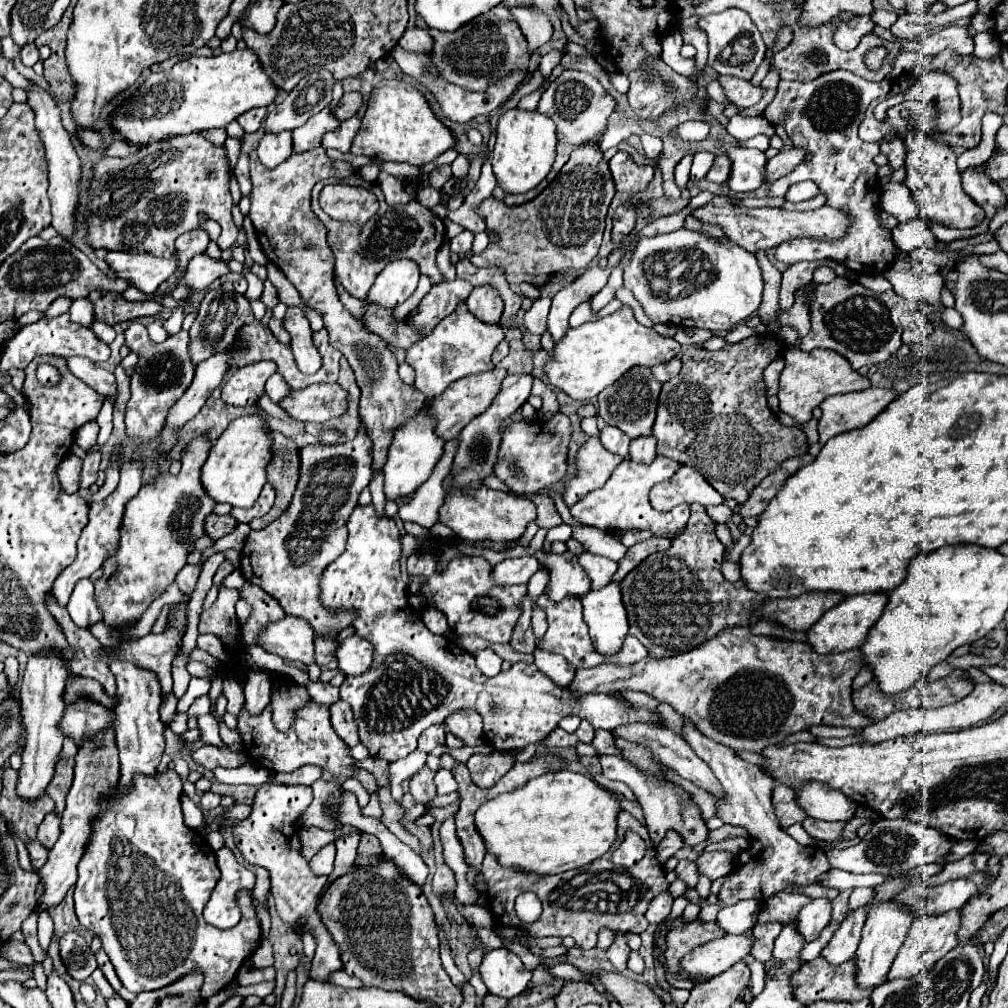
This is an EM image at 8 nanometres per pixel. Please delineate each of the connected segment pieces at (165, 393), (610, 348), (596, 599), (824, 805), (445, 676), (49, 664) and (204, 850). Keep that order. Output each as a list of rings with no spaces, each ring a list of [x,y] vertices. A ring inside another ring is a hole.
[[[131,322],[131,326],[125,330],[125,344],[131,348],[131,352],[137,352],[141,356],[131,378],[131,398],[127,404],[125,426],[127,434],[135,438],[135,446],[143,446],[161,432],[169,406],[173,406],[173,402],[177,402],[187,390],[195,368],[189,362],[189,334],[185,330],[169,336],[161,344],[155,344],[149,340],[147,328],[141,322]]]
[[[629,306],[577,328],[569,328],[567,334],[553,346],[553,354],[545,364],[545,376],[551,386],[563,390],[573,400],[591,400],[601,390],[611,386],[621,374],[633,366],[655,366],[679,356],[681,344],[673,338],[657,334],[653,328],[641,326]]]
[[[607,584],[597,592],[589,592],[581,602],[595,652],[603,656],[617,654],[629,630],[619,584]]]
[[[809,782],[809,786],[797,790],[797,804],[807,816],[825,822],[847,822],[857,810],[857,804],[847,802],[845,794],[821,782]]]
[[[369,504],[369,506],[357,506],[351,512],[347,520],[347,530],[349,530],[349,540],[345,552],[335,562],[331,562],[321,574],[319,600],[333,614],[341,610],[357,610],[357,616],[351,622],[351,626],[355,628],[357,636],[369,640],[375,648],[371,668],[361,676],[347,676],[339,688],[341,700],[351,704],[353,718],[359,728],[359,740],[363,746],[367,746],[371,758],[395,762],[409,756],[411,752],[417,750],[417,738],[421,736],[423,730],[427,730],[433,724],[445,722],[449,712],[457,712],[461,708],[471,708],[481,714],[485,740],[489,746],[493,746],[499,752],[521,750],[527,744],[547,738],[549,732],[557,726],[557,722],[565,716],[585,718],[591,722],[593,728],[603,728],[603,730],[615,730],[617,726],[633,724],[633,722],[645,722],[645,724],[667,728],[661,714],[641,706],[631,706],[629,702],[623,702],[613,694],[575,696],[569,688],[555,684],[535,664],[517,662],[507,672],[499,672],[493,678],[483,676],[475,666],[473,654],[457,646],[455,640],[447,636],[431,634],[429,628],[423,624],[421,616],[414,614],[416,612],[408,602],[407,585],[403,580],[399,580],[401,544],[399,544],[399,530],[395,522],[387,516],[379,518],[375,514],[375,508]]]
[[[57,654],[31,656],[27,662],[27,668],[21,680],[21,716],[27,732],[23,764],[19,770],[19,784],[17,784],[17,794],[21,794],[21,798],[27,798],[27,800],[39,798],[53,778],[57,756],[63,744],[63,734],[57,730],[57,722],[61,720],[61,714],[67,706],[61,698],[67,674],[69,674],[67,664]]]
[[[167,770],[167,772],[157,772],[157,774],[151,774],[151,776],[145,776],[145,774],[135,774],[133,776],[133,784],[129,790],[121,792],[115,788],[111,788],[105,798],[101,800],[101,812],[99,816],[93,820],[93,834],[85,846],[85,854],[77,866],[79,870],[79,878],[77,878],[77,884],[75,884],[75,912],[77,912],[77,918],[79,922],[87,928],[87,930],[93,930],[99,938],[101,938],[101,944],[103,944],[103,950],[107,952],[107,956],[111,958],[113,966],[115,966],[115,972],[119,976],[119,980],[123,982],[123,986],[133,992],[133,994],[139,994],[139,992],[145,992],[145,990],[159,990],[159,988],[165,988],[169,984],[173,984],[175,980],[183,978],[185,974],[193,972],[193,970],[199,970],[203,974],[203,984],[201,984],[201,998],[209,998],[213,994],[217,994],[219,990],[223,990],[225,986],[231,984],[231,980],[235,978],[241,962],[251,956],[251,952],[257,950],[259,942],[261,942],[261,928],[259,928],[259,920],[257,920],[257,914],[253,910],[253,904],[251,904],[251,898],[247,894],[243,894],[239,898],[239,908],[241,908],[241,922],[235,926],[235,928],[229,928],[229,930],[219,930],[211,924],[207,924],[203,920],[203,908],[205,904],[209,902],[211,898],[211,892],[219,880],[219,868],[217,868],[217,862],[215,862],[215,854],[213,850],[209,848],[207,840],[197,834],[195,830],[187,828],[185,822],[183,822],[183,812],[181,812],[181,778],[175,770]],[[113,794],[117,794],[119,798],[113,800]]]

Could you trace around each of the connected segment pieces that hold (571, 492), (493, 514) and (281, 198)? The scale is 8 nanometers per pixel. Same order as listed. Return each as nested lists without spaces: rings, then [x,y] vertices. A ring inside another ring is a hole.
[[[589,438],[575,454],[577,470],[565,484],[563,502],[567,506],[573,506],[573,502],[577,502],[581,496],[593,492],[595,488],[601,488],[619,462],[621,458],[609,454],[597,438]]]
[[[481,486],[479,490],[465,490],[465,492],[451,492],[445,498],[445,504],[439,510],[439,522],[449,526],[459,538],[477,542],[477,540],[521,540],[529,522],[537,516],[537,508],[531,500],[513,496],[507,492],[489,490]]]
[[[315,148],[305,154],[291,154],[277,168],[263,168],[257,154],[251,152],[251,222],[255,226],[259,244],[269,260],[287,276],[297,288],[305,306],[317,310],[329,332],[329,342],[337,348],[355,372],[357,386],[361,388],[359,416],[367,424],[367,434],[373,440],[373,474],[377,474],[387,460],[393,432],[425,406],[425,394],[417,388],[403,384],[397,374],[397,360],[389,344],[375,332],[367,330],[361,320],[353,318],[339,302],[333,280],[333,254],[327,246],[327,230],[311,210],[311,188],[323,178],[347,176],[347,162],[331,160],[325,148]]]

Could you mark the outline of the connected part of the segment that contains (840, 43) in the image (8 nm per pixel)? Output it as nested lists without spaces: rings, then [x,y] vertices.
[[[853,16],[847,22],[837,22],[833,42],[841,50],[853,50],[871,28],[873,28],[873,22],[869,16]]]

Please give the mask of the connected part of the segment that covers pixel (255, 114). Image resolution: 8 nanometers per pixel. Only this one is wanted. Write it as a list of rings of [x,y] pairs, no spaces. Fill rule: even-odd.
[[[253,108],[253,110],[247,110],[245,114],[241,114],[237,120],[243,126],[243,130],[251,134],[251,132],[259,130],[265,116],[267,116],[267,108]]]

